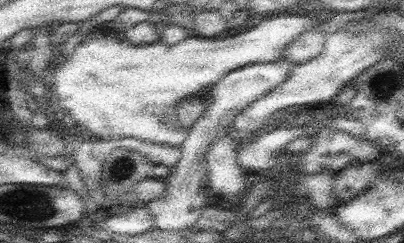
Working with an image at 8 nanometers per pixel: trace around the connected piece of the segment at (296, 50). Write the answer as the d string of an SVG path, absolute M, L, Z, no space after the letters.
M312 28L298 36L280 59L288 60L293 66L305 64L323 52L326 37L323 30Z

